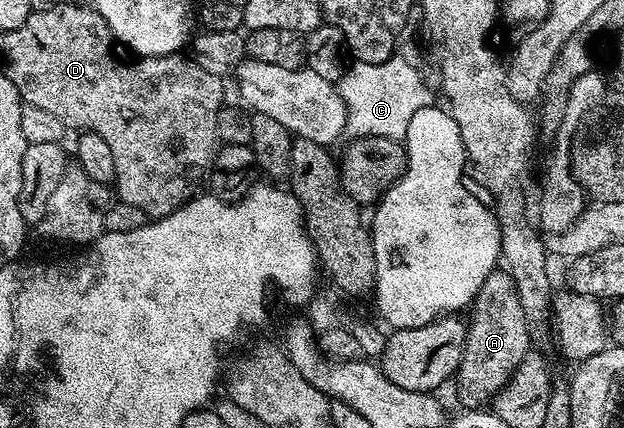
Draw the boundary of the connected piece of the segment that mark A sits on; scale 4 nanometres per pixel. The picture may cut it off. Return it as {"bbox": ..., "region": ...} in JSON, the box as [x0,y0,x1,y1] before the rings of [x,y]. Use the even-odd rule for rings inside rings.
{"bbox":[454,271,533,411],"region":[[[497,271],[491,273],[482,283],[478,295],[472,300],[470,314],[472,321],[467,326],[464,357],[457,367],[454,384],[460,388],[460,401],[463,408],[476,411],[487,406],[492,398],[506,387],[506,383],[514,375],[518,363],[530,352],[533,337],[528,333],[526,315],[522,311],[522,299],[518,299],[518,291],[511,273]]]}

